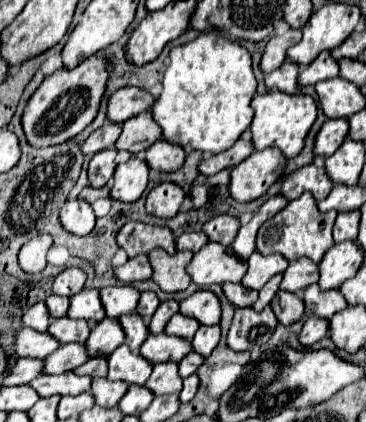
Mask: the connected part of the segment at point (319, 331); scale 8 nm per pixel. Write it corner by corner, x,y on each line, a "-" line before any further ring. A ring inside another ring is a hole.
308,318
298,334
298,342
302,348
310,348
314,342
318,342
320,338
326,336
326,324
328,320
314,320
314,318

